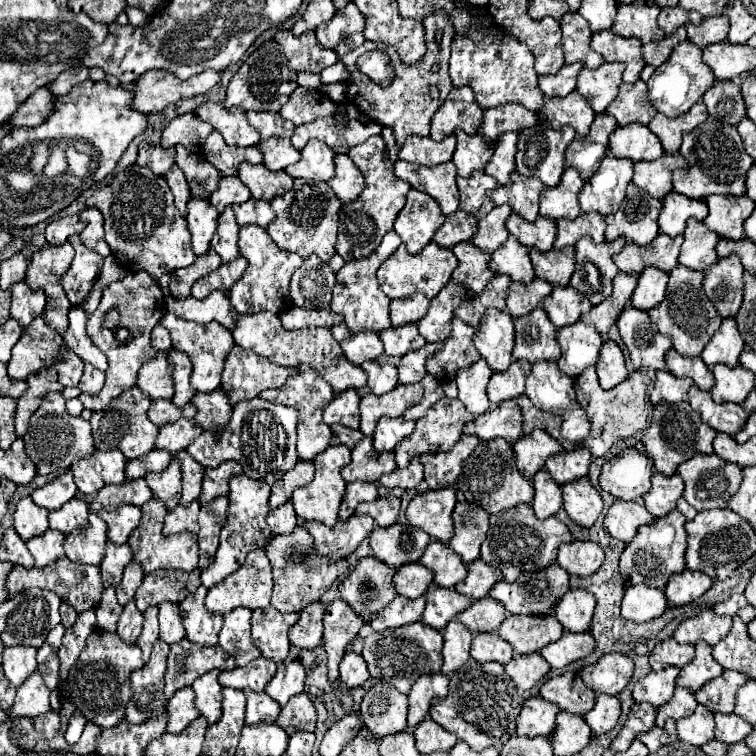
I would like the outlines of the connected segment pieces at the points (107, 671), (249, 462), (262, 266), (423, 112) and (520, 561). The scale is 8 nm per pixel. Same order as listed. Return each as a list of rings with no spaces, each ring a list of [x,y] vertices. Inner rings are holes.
[[[96,630],[88,636],[86,648],[68,672],[66,688],[70,692],[70,700],[86,716],[88,722],[102,728],[112,728],[120,720],[124,720],[126,704],[132,696],[130,674],[140,666],[144,666],[144,662],[140,658],[140,648],[136,644],[126,644],[116,632],[110,634],[104,630]]]
[[[252,398],[252,400],[244,400],[238,402],[234,406],[232,418],[230,422],[222,428],[220,436],[208,434],[206,430],[186,448],[204,468],[212,468],[212,466],[220,466],[226,460],[236,460],[242,468],[244,474],[256,480],[266,480],[266,484],[274,484],[276,480],[280,480],[280,476],[284,476],[284,472],[288,472],[290,468],[294,468],[294,464],[298,462],[298,454],[296,454],[296,424],[298,424],[298,412],[294,408],[288,406],[278,406],[260,398]]]
[[[248,224],[240,228],[240,254],[248,260],[248,268],[244,276],[230,288],[230,304],[238,314],[256,314],[256,312],[272,312],[280,314],[284,308],[292,306],[288,284],[296,268],[300,268],[302,258],[294,252],[280,250],[264,228],[256,224]]]
[[[434,8],[432,14],[428,14],[424,20],[424,42],[426,42],[426,54],[420,62],[416,64],[404,64],[400,60],[400,56],[390,48],[390,46],[384,46],[384,44],[376,44],[376,42],[370,42],[366,40],[360,48],[354,48],[352,52],[348,52],[346,56],[342,56],[338,62],[342,62],[346,66],[346,70],[350,72],[350,76],[346,78],[346,84],[348,84],[348,92],[346,92],[346,100],[350,104],[354,104],[362,114],[366,114],[370,120],[382,124],[382,126],[388,126],[394,130],[394,136],[396,136],[396,144],[402,146],[406,136],[410,134],[418,134],[418,136],[428,136],[430,134],[430,118],[434,116],[434,112],[442,106],[442,102],[446,100],[448,92],[452,90],[452,80],[448,76],[448,58],[450,58],[450,42],[452,42],[452,36],[454,36],[454,28],[452,28],[452,20],[448,16],[446,10],[442,8]],[[436,30],[442,30],[444,36],[442,36],[442,44],[440,48],[436,46],[434,42],[434,32]],[[374,48],[382,48],[390,54],[392,58],[392,66],[396,70],[396,78],[394,82],[388,86],[388,88],[380,88],[378,84],[374,84],[370,78],[366,78],[364,74],[360,74],[356,70],[356,58],[362,54],[362,52],[368,52],[368,50],[374,50]],[[434,64],[440,64],[440,70],[436,74],[430,72],[430,68]],[[430,86],[436,86],[440,96],[438,98],[432,98],[430,96]]]
[[[518,504],[514,508],[508,508],[504,512],[498,512],[490,516],[490,530],[482,544],[480,558],[486,564],[492,564],[498,568],[508,582],[516,580],[520,572],[530,572],[536,568],[546,568],[556,562],[558,546],[564,542],[572,542],[570,530],[564,522],[560,522],[556,516],[538,520],[528,504]]]

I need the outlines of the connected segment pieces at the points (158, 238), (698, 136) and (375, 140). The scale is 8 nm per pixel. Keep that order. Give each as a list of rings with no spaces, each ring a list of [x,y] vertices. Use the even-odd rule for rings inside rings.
[[[130,166],[114,176],[114,180],[98,188],[88,200],[104,216],[106,242],[112,254],[128,272],[146,270],[152,278],[160,278],[176,268],[190,266],[196,258],[190,246],[190,232],[184,216],[174,208],[172,192],[164,176],[156,176],[142,166]]]
[[[706,120],[692,132],[684,134],[680,154],[686,158],[686,168],[674,172],[674,190],[688,198],[704,200],[710,194],[744,196],[746,194],[746,172],[754,160],[744,152],[736,126],[722,124],[718,120]]]
[[[378,134],[378,136],[370,136],[366,142],[354,146],[348,152],[352,162],[360,168],[360,172],[366,180],[366,188],[362,190],[362,194],[356,200],[344,204],[340,210],[340,228],[338,228],[336,252],[344,260],[358,260],[358,258],[370,256],[380,246],[384,234],[392,230],[398,212],[404,208],[404,200],[406,200],[408,190],[410,190],[410,184],[404,184],[402,180],[398,180],[394,176],[392,162],[388,160],[388,156],[384,156],[386,154],[384,150],[386,150],[384,140]]]

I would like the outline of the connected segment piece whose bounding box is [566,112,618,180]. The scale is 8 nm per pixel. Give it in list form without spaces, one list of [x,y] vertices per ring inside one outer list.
[[[596,114],[590,126],[590,134],[574,138],[572,144],[566,148],[566,166],[576,168],[582,180],[588,180],[608,154],[608,136],[616,128],[618,124],[610,114]]]

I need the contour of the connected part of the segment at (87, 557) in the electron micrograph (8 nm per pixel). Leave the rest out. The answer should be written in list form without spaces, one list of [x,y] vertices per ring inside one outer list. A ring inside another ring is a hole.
[[[92,512],[90,514],[90,526],[80,528],[80,530],[66,536],[66,542],[64,542],[66,556],[72,562],[100,566],[100,562],[104,558],[104,548],[108,542],[106,530],[108,530],[106,522]]]

